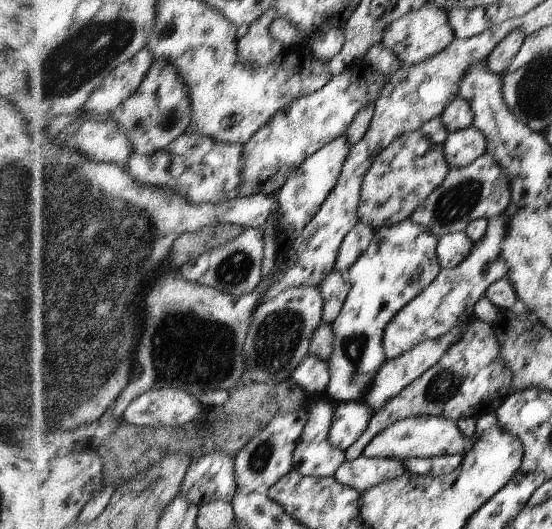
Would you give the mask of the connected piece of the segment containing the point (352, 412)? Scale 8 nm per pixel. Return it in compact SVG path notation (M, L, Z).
M363 401L337 403L328 441L346 451L368 429L372 409Z

